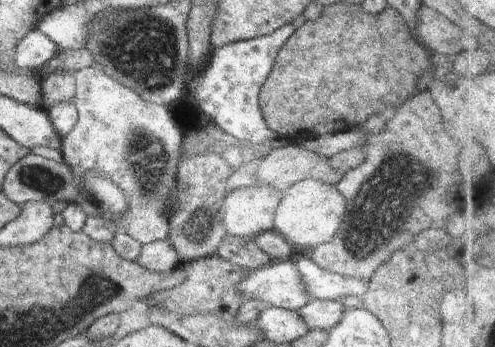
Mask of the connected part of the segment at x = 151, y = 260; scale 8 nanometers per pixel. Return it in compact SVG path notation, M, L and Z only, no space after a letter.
M154 241L143 245L140 256L136 261L144 268L159 273L168 273L179 268L180 262L177 250L166 241Z

